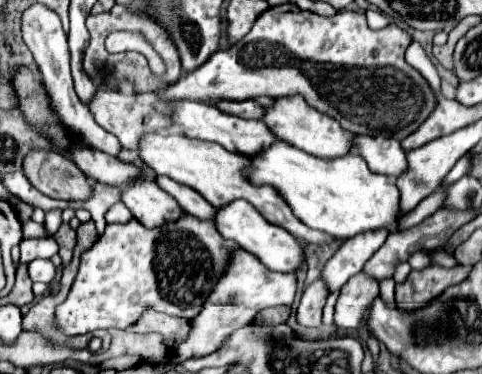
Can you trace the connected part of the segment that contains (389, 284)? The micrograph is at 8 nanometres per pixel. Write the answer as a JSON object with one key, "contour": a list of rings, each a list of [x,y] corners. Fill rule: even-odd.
{"contour":[[[384,279],[380,281],[380,297],[386,301],[386,303],[392,303],[394,301],[394,279]]]}

